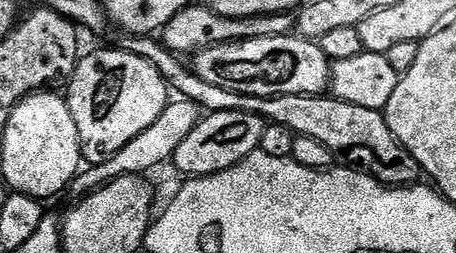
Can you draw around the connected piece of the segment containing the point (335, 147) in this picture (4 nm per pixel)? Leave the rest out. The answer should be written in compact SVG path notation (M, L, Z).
M115 33L113 45L119 50L126 50L132 56L140 56L140 60L148 60L160 76L164 76L167 87L174 90L187 102L196 103L199 108L232 108L236 112L252 112L266 119L267 123L284 124L295 136L312 136L312 140L324 144L336 156L346 157L345 165L352 170L360 170L371 174L379 184L395 188L406 188L417 183L423 177L422 169L412 160L412 152L392 136L392 128L388 128L383 111L372 108L360 108L360 104L348 104L333 96L315 96L313 94L297 94L296 96L272 96L257 98L240 92L232 92L228 88L220 88L216 84L208 84L208 80L200 80L200 76L189 65L186 66L181 57L175 56L162 45L157 37L144 34Z

